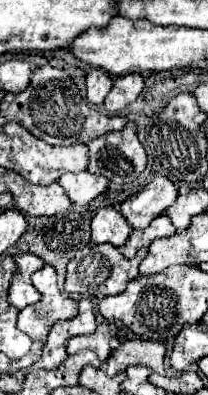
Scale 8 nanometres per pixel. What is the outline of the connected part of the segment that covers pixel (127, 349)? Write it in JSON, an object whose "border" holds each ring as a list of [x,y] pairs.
{"border":[[[143,339],[121,341],[119,347],[115,351],[111,351],[111,355],[105,363],[105,373],[109,377],[115,377],[115,373],[121,373],[131,365],[143,365],[159,375],[165,375],[163,357],[165,357],[163,343],[143,341]]]}

